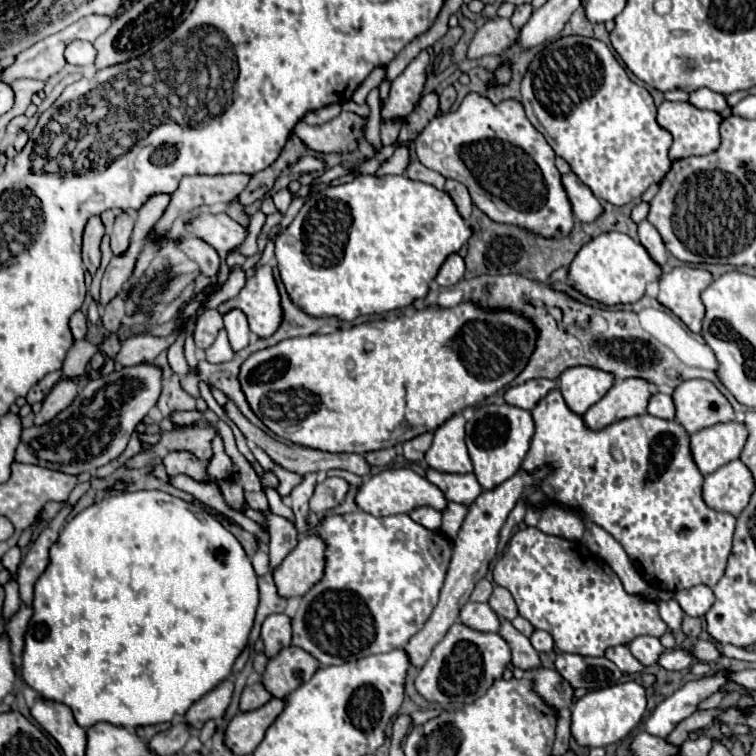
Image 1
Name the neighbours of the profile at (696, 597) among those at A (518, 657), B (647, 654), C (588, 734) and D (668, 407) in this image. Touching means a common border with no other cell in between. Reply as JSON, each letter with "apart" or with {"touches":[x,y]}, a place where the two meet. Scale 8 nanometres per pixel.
{"A":"apart","B":"apart","C":"apart","D":"apart"}

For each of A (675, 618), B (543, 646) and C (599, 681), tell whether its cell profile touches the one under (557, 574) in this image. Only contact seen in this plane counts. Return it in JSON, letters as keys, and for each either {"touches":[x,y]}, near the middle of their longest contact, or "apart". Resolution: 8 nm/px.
{"A":{"touches":[661,617]},"B":{"touches":[549,634]},"C":{"touches":[580,654]}}

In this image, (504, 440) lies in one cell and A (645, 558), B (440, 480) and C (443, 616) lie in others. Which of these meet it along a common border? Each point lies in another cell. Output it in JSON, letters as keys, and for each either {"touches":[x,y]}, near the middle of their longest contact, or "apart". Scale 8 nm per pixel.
{"A":{"touches":[531,439]},"B":{"touches":[477,481]},"C":{"touches":[502,482]}}

